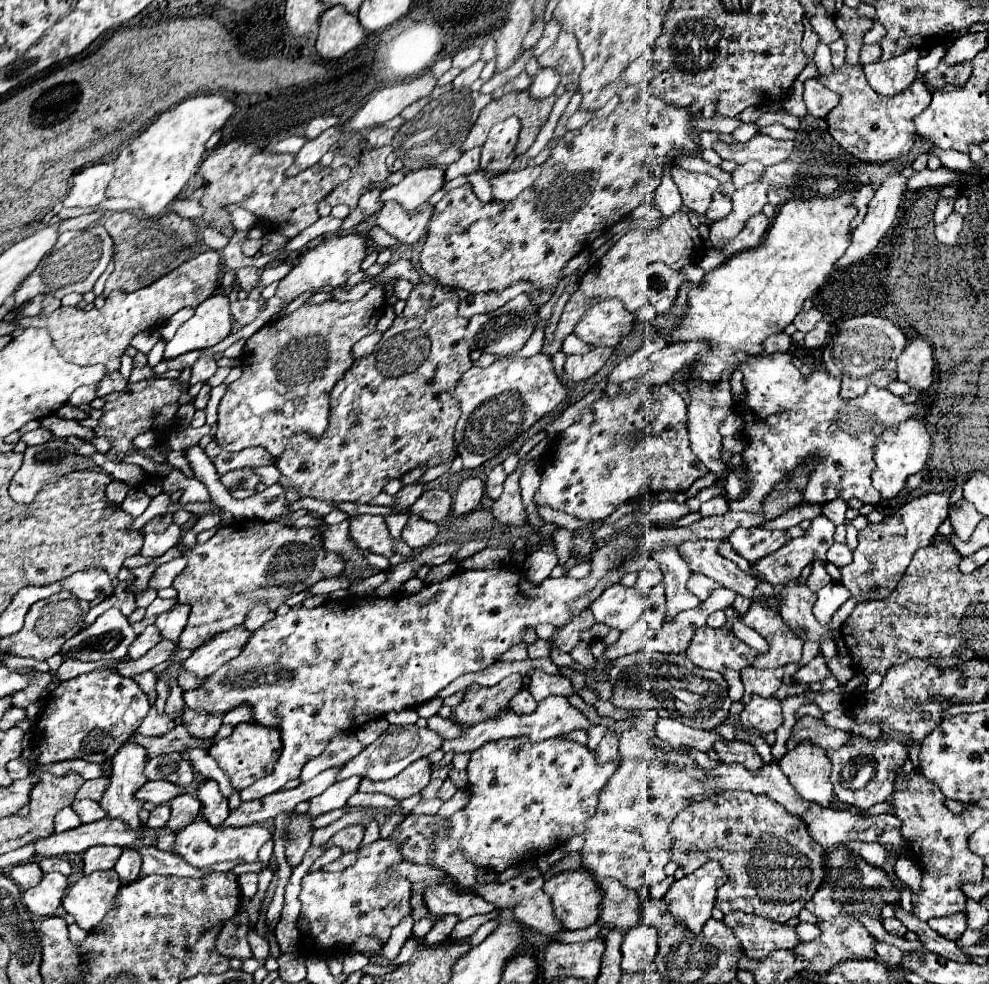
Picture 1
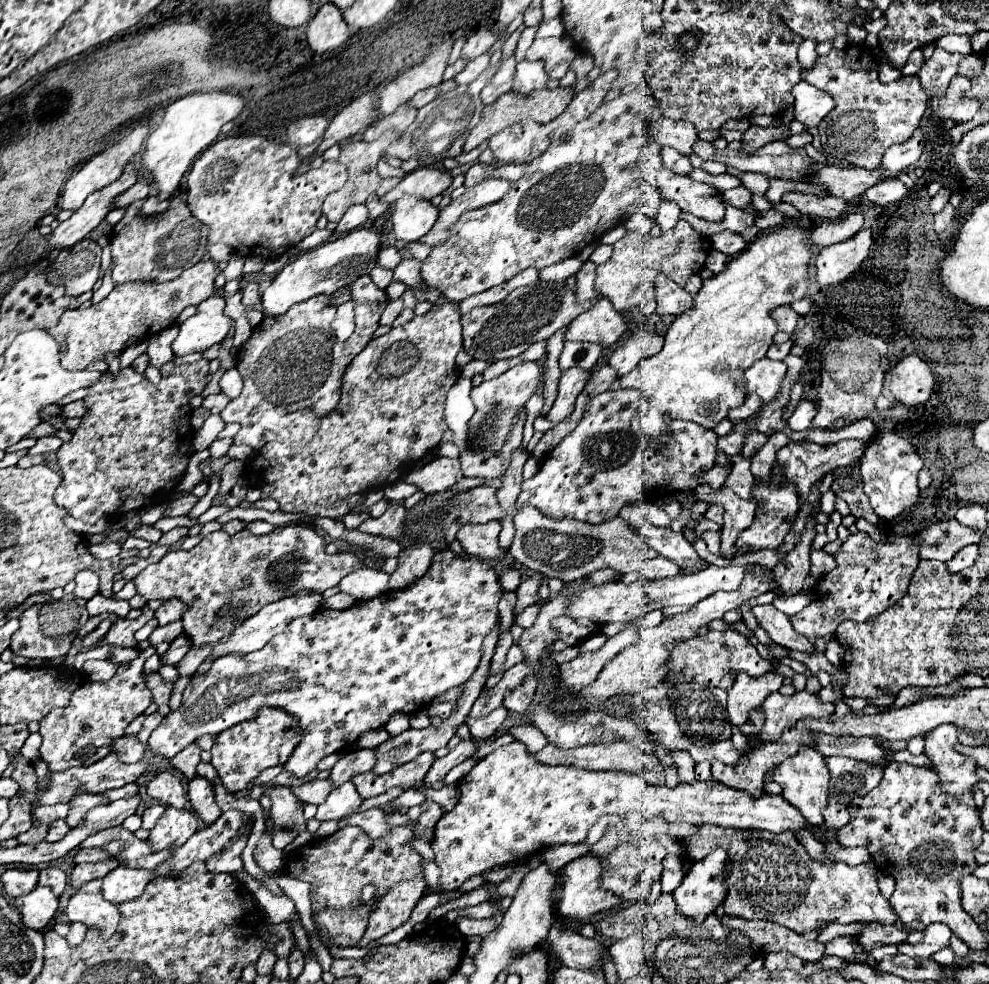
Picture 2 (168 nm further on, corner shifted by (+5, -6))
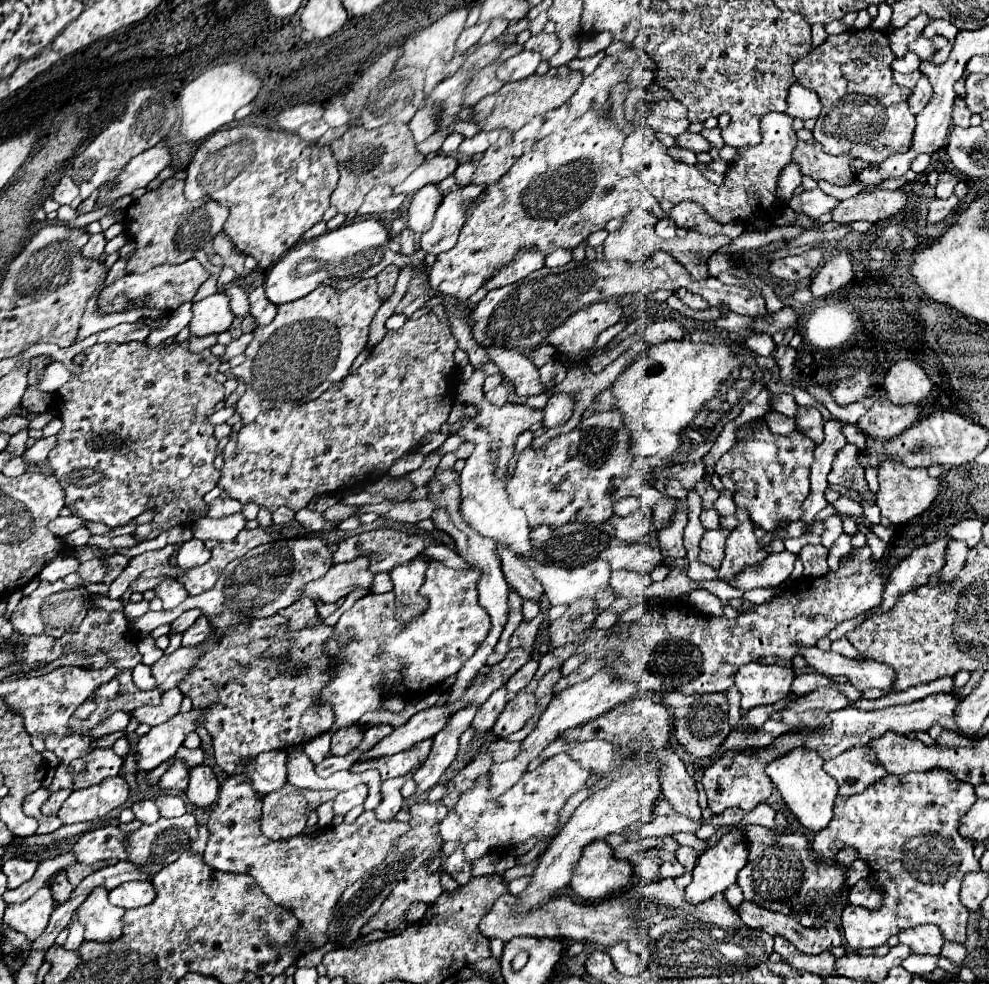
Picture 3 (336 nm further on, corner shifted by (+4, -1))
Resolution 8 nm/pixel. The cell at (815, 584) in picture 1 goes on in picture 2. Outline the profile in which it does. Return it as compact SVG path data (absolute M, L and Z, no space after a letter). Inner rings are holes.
M802 591L790 597L777 597L773 601L773 605L779 610L788 615L794 616L796 613L805 608L813 599L812 592ZM801 593L801 594L800 594Z

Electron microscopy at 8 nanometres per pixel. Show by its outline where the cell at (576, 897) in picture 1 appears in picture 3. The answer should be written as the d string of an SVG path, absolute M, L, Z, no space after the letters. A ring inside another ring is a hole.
M595 840L583 848L573 870L571 888L583 900L599 900L623 888L629 876L629 860L619 860L605 840Z

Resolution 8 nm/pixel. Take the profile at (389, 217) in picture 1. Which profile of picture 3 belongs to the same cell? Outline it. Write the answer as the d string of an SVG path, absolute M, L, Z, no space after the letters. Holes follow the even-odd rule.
M435 184L423 186L417 194L413 194L407 226L417 234L427 232L435 218L435 210L439 208L441 202L443 202L443 192Z

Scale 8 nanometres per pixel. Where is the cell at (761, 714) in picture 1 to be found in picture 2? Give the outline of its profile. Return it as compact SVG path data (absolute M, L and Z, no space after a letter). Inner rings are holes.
M796 691L794 695L782 695L782 693L772 693L770 697L764 699L760 709L766 715L764 721L764 737L756 735L760 741L778 741L780 735L794 727L798 719L804 717L828 717L834 711L832 703L822 703L816 695L804 691Z

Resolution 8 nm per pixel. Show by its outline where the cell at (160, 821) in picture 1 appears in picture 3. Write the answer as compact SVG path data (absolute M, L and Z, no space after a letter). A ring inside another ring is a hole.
M155 800L135 802L131 810L133 810L135 818L141 820L143 824L151 824L151 822L157 822L157 820L159 820L159 812L157 812L157 808L155 808Z

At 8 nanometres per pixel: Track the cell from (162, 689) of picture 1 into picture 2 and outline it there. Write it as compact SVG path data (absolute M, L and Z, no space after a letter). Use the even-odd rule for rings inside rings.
M158 711L146 717L146 721L144 721L144 727L142 727L142 731L138 733L138 735L142 737L142 741L148 741L150 733L152 733L152 731L154 731L154 729L156 729L160 723L162 723L162 719L164 719L164 717L162 717L162 713L158 713Z

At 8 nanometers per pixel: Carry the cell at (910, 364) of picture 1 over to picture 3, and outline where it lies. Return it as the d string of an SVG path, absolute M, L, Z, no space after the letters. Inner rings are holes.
M899 360L885 378L885 390L893 404L917 404L929 396L931 380L915 362Z

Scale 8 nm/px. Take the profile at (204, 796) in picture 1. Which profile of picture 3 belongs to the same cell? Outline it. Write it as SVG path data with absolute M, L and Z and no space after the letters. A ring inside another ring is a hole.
M193 766L189 770L189 786L187 786L187 798L191 800L191 804L207 808L211 804L215 804L217 794L219 794L219 782L217 776L213 772L211 766Z

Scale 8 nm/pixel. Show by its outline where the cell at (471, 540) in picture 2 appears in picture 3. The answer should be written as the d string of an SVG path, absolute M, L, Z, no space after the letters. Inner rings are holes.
M497 544L497 552L501 556L503 562L503 574L509 582L511 588L515 588L519 592L519 596L523 600L535 600L541 602L541 594L543 588L541 584L531 576L531 570L527 568L527 562L523 558L517 558L513 552L509 552L507 548L503 548L501 544Z

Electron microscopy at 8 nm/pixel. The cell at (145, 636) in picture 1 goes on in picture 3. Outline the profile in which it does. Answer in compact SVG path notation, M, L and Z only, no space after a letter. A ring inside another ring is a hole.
M189 610L189 612L181 614L181 616L171 624L171 630L175 630L175 632L185 632L199 616L201 616L199 610Z

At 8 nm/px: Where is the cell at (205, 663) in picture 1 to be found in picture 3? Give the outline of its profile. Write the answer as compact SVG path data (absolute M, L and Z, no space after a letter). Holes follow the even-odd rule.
M359 556L351 562L335 564L329 568L325 576L307 584L303 596L309 596L309 598L319 596L323 602L337 602L339 598L345 598L357 588L369 590L375 578L375 572L369 570L369 564L371 560L365 556Z

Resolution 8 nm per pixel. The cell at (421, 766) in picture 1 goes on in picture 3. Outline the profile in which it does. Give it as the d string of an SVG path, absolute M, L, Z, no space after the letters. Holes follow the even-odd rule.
M427 738L427 740L421 740L419 744L411 746L405 752L397 752L395 756L381 756L381 758L355 762L349 770L351 772L365 772L369 768L375 768L375 770L379 770L381 780L389 780L389 778L395 778L395 776L405 776L413 770L415 764L425 760L427 752L431 750L431 744L433 744L433 740Z

